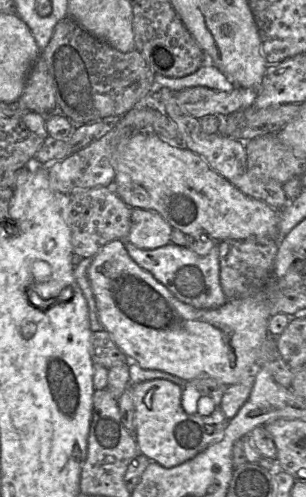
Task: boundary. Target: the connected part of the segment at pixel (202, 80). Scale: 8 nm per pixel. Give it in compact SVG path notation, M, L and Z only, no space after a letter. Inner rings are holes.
M206 62L196 72L185 77L174 78L155 74L154 82L155 88L166 87L176 92L196 86L206 87L215 91L230 92L236 86L210 62Z

